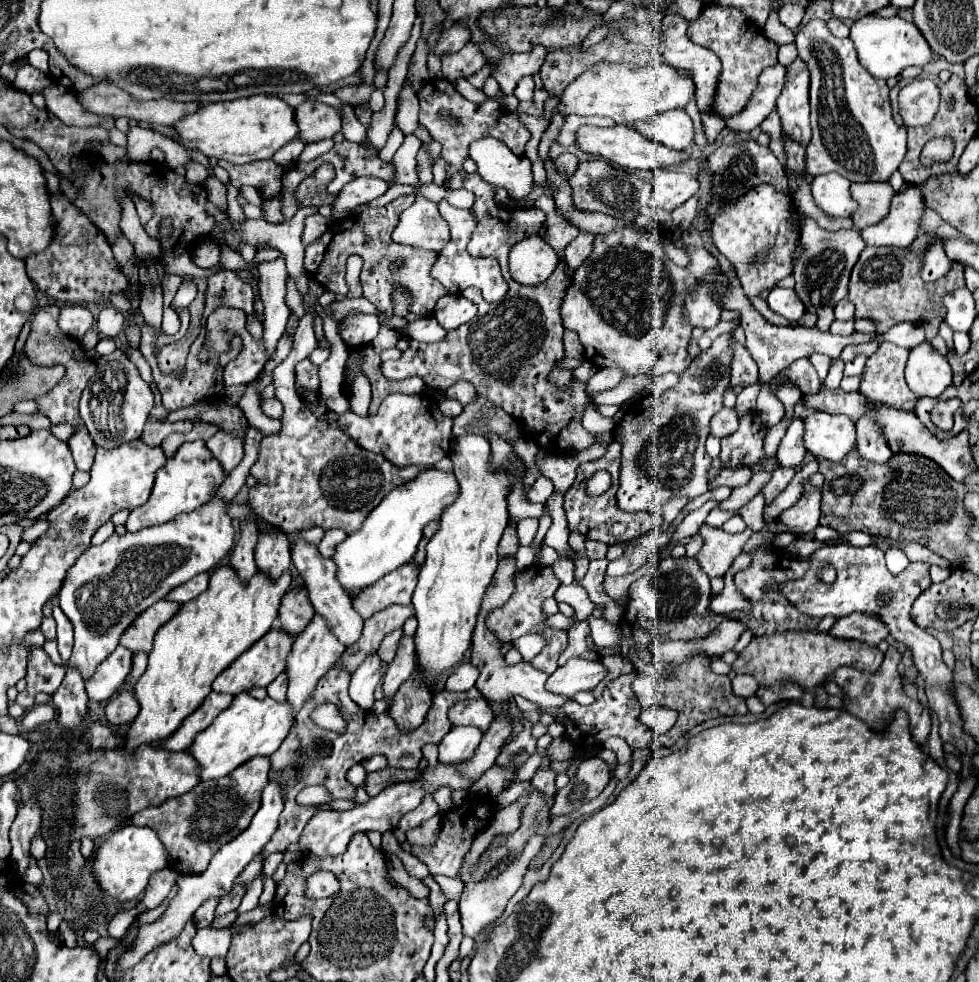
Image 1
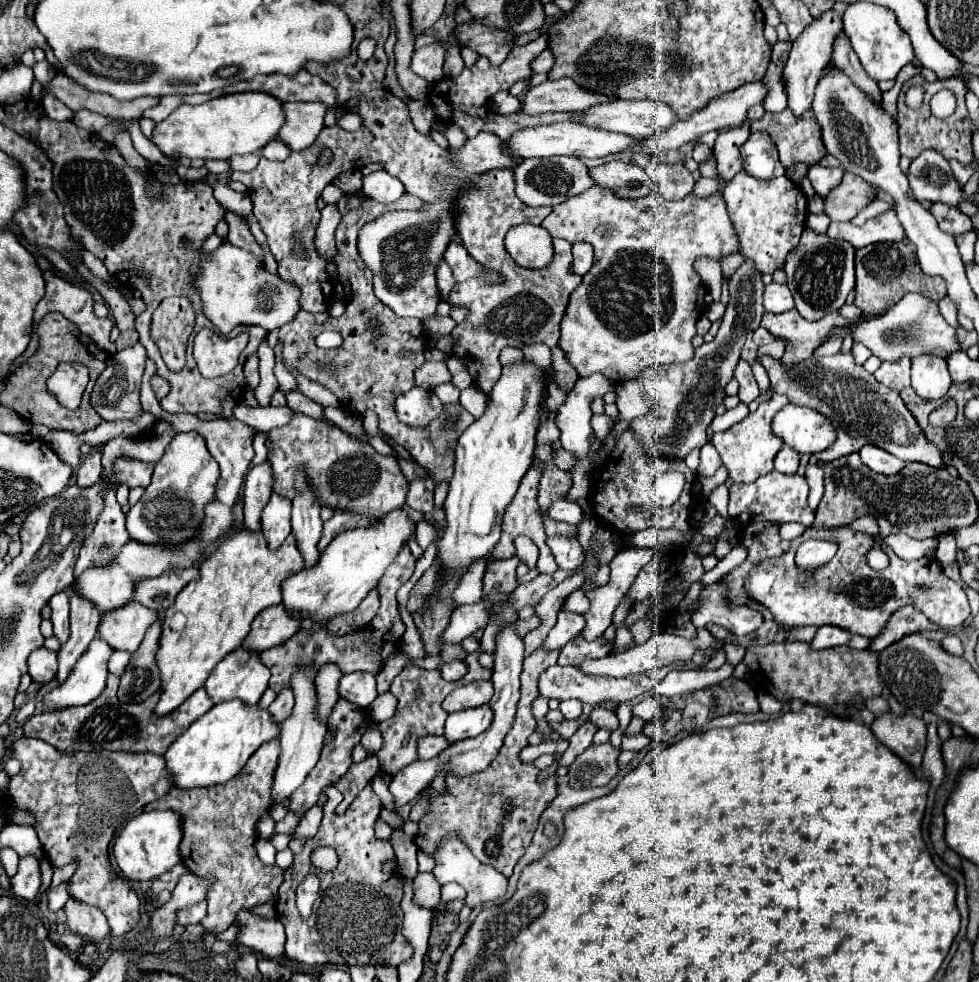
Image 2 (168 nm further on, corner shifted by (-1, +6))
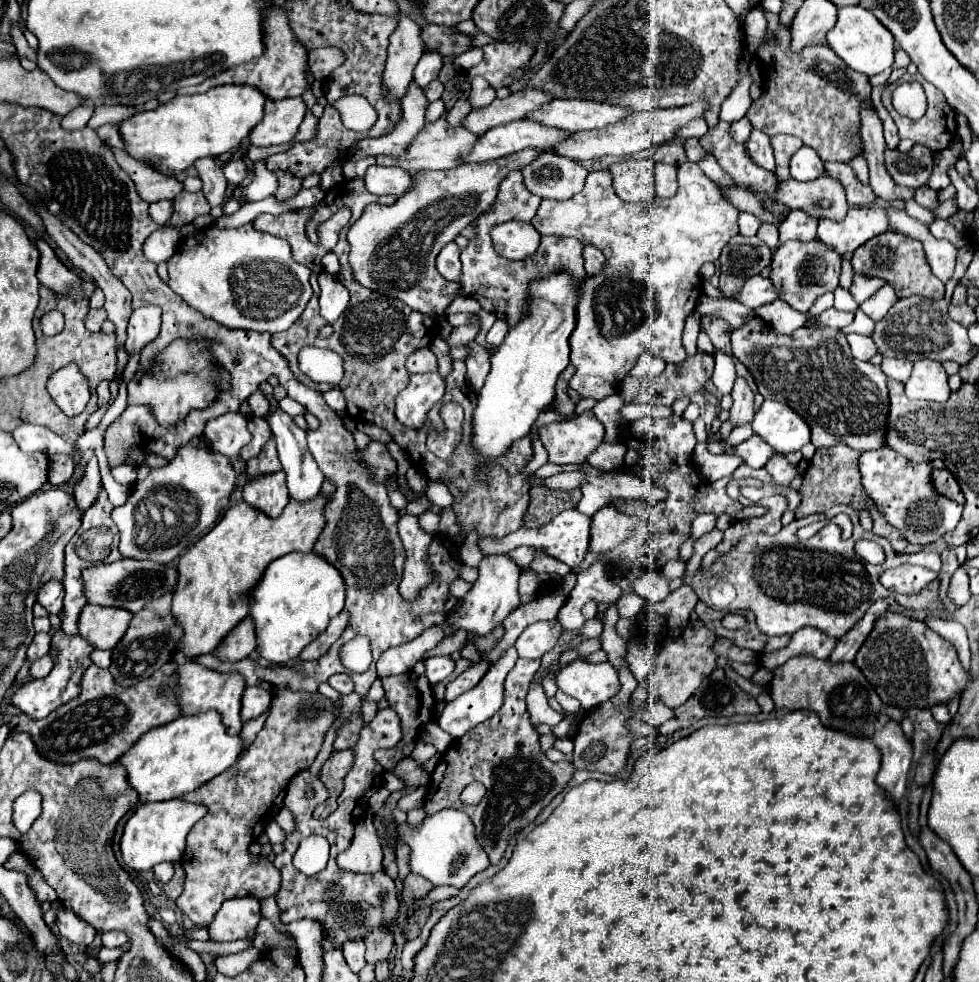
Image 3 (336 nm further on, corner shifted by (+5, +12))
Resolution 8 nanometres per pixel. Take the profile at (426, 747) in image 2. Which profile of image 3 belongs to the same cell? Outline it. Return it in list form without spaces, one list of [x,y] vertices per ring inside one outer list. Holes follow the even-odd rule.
[[[418,740],[414,752],[412,752],[412,758],[418,762],[418,764],[424,764],[428,758],[432,758],[436,754],[436,748],[424,740]]]

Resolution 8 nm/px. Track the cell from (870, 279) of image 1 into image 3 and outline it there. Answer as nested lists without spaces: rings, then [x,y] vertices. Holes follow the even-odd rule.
[[[884,232],[872,240],[868,240],[866,244],[862,244],[854,256],[852,256],[852,266],[856,274],[864,274],[864,276],[878,276],[884,278],[894,290],[896,296],[912,296],[912,294],[920,294],[924,298],[944,298],[944,284],[930,272],[930,266],[926,262],[924,250],[922,250],[922,242],[896,234],[896,232]]]

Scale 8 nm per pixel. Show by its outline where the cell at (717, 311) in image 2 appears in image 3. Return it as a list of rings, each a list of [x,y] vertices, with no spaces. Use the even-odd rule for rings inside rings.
[[[702,325],[697,340],[697,352],[702,352],[707,354],[714,353],[714,346],[711,343],[708,335],[704,331]]]

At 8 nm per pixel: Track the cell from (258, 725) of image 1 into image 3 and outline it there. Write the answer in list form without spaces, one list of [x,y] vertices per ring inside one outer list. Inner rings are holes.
[[[208,710],[194,716],[180,716],[166,726],[146,732],[134,744],[134,748],[118,760],[118,764],[126,768],[128,782],[134,790],[138,790],[140,800],[158,802],[192,792],[204,782],[222,774],[232,764],[236,764],[242,750],[244,740],[240,734],[228,734],[220,712]]]

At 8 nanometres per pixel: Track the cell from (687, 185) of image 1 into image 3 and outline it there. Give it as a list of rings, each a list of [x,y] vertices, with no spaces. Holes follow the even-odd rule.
[[[656,164],[656,194],[662,198],[674,196],[676,192],[676,166]]]

